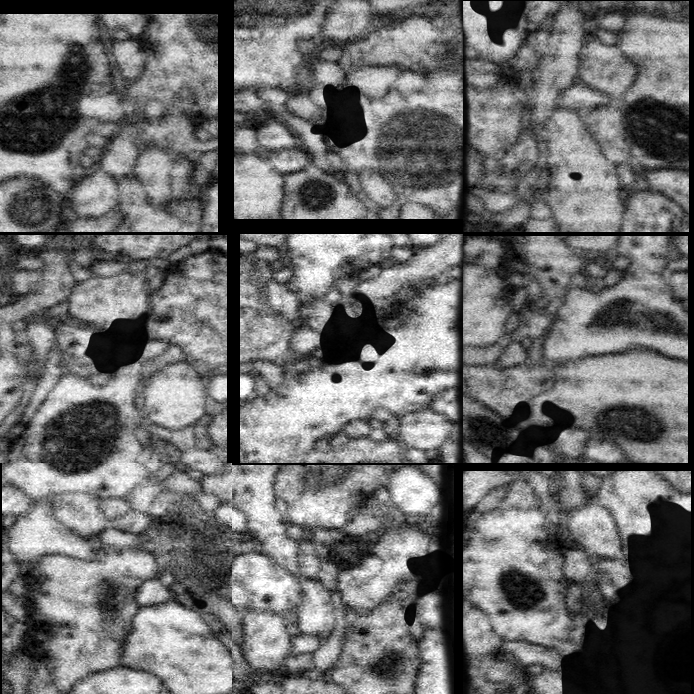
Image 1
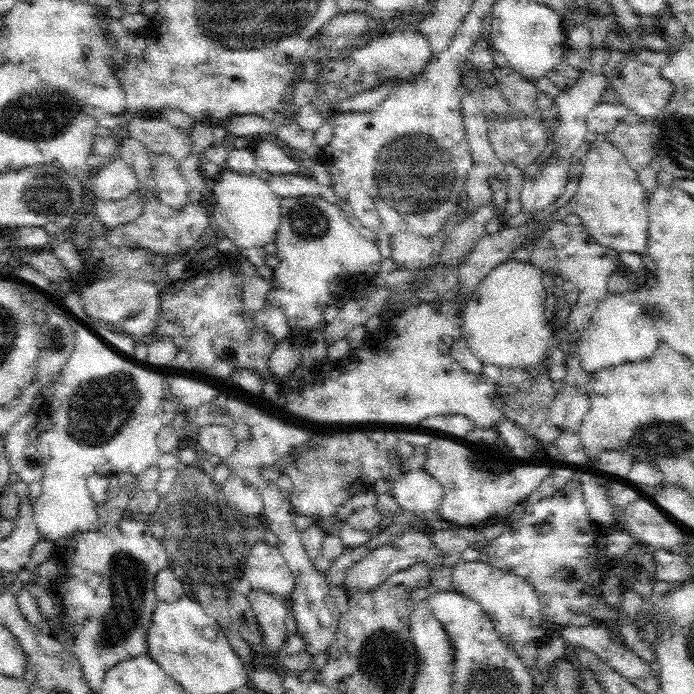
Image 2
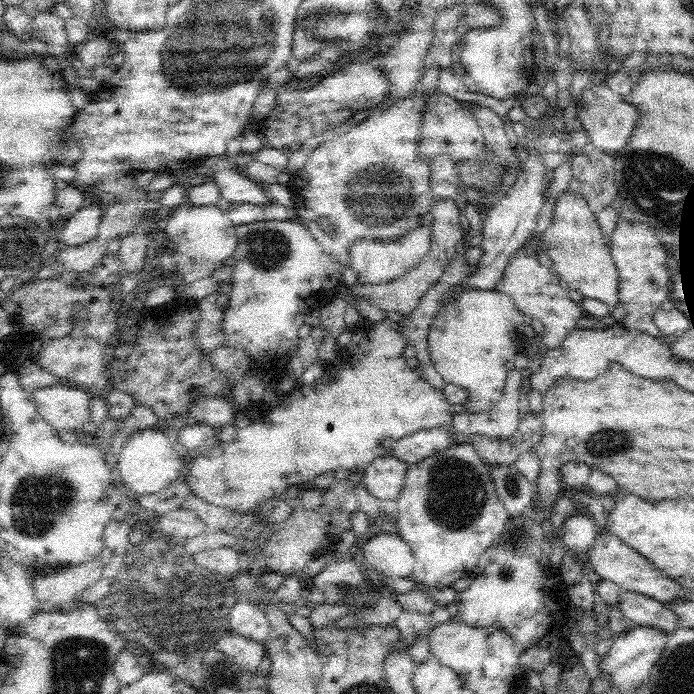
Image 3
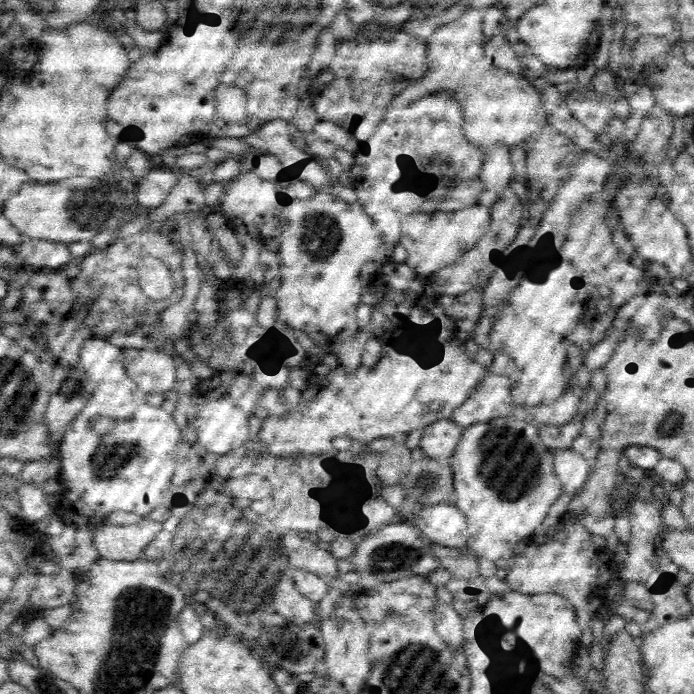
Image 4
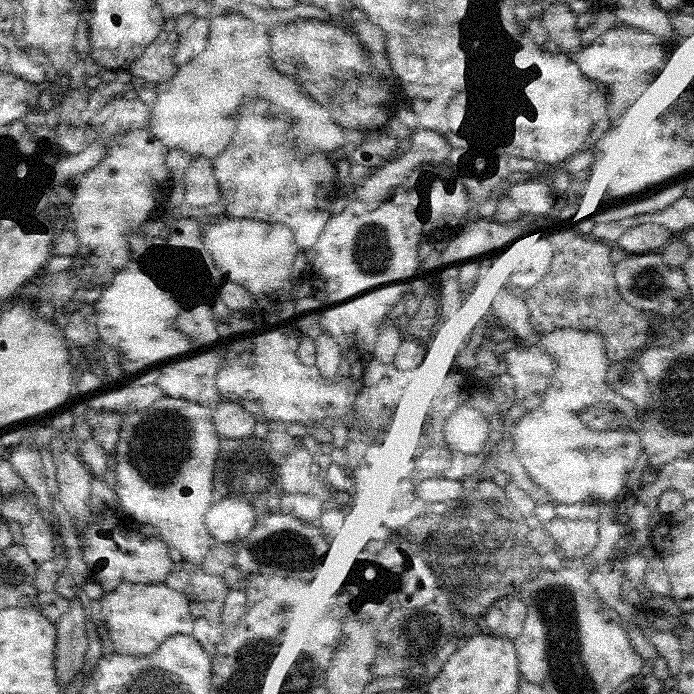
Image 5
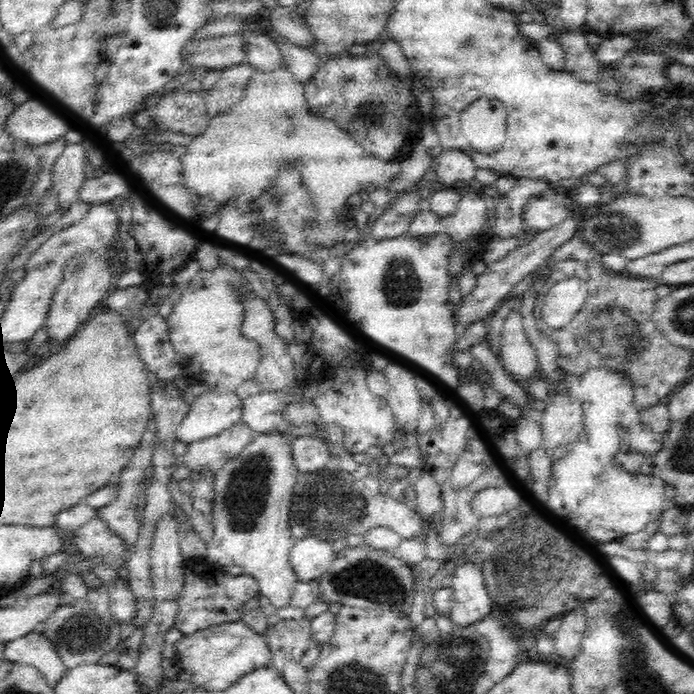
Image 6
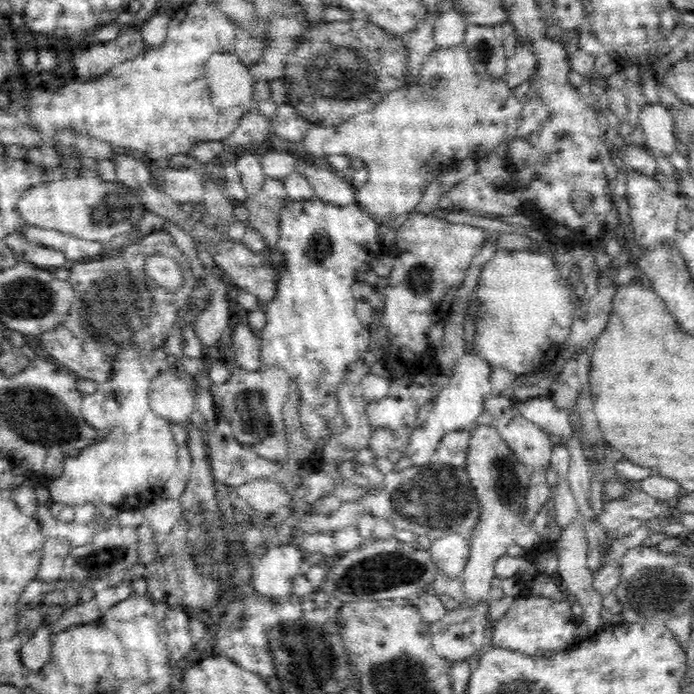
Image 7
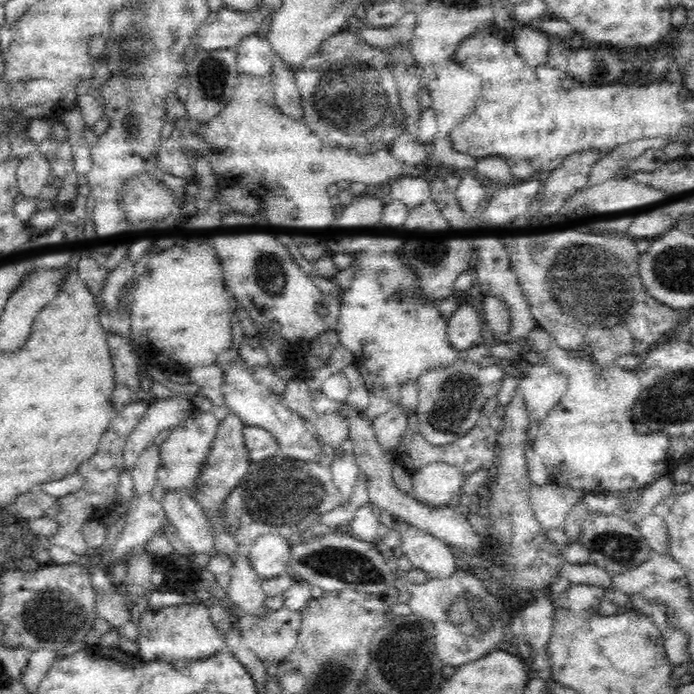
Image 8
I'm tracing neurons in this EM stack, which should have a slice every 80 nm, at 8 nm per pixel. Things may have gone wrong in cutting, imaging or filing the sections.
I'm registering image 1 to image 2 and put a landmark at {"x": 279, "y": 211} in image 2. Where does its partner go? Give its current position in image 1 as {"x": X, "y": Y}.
{"x": 281, "y": 188}

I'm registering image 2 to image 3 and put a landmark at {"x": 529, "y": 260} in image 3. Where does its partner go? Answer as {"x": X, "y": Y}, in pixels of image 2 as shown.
{"x": 562, "y": 222}

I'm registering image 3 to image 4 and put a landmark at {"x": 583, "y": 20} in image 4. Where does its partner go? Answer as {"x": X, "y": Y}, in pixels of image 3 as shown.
{"x": 523, "y": 46}

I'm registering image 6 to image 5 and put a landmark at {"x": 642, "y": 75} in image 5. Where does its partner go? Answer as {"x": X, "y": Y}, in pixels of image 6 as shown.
{"x": 653, "y": 95}

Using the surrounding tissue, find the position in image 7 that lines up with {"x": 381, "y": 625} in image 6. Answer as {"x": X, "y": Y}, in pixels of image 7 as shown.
{"x": 374, "y": 614}

